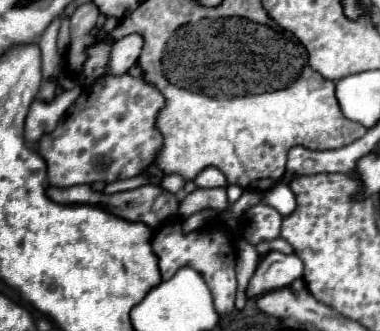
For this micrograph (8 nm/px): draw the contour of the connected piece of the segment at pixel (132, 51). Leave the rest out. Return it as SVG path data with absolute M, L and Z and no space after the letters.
M127 35L121 41L115 41L111 47L109 63L105 67L105 75L125 75L129 69L137 63L137 57L141 53L141 37L139 35Z

